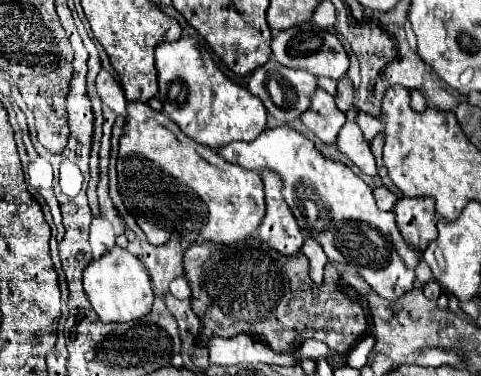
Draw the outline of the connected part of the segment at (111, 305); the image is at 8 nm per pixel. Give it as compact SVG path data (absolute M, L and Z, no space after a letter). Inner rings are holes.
M119 246L103 254L99 260L91 260L83 268L83 288L93 310L103 322L139 320L151 312L151 304L155 298L151 290L151 280L143 262L137 256L133 256L129 250Z

